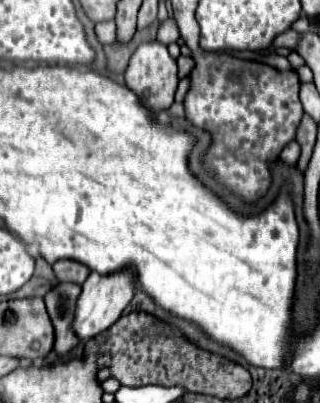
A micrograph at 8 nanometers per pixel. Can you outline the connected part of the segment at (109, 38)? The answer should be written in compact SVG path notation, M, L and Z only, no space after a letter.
M114 21L98 23L98 25L94 27L94 31L96 31L96 37L98 37L98 41L100 41L102 45L112 45L112 43L116 41L116 25L114 25Z

